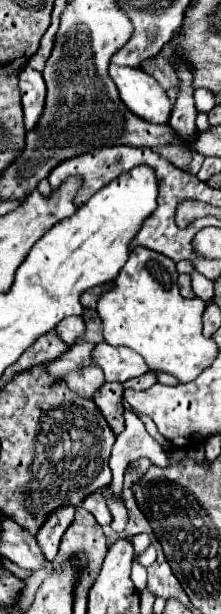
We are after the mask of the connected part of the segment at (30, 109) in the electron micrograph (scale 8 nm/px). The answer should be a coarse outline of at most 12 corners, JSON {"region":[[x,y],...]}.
{"region":[[26,66],[20,78],[24,126],[32,130],[46,106],[46,82]]}

